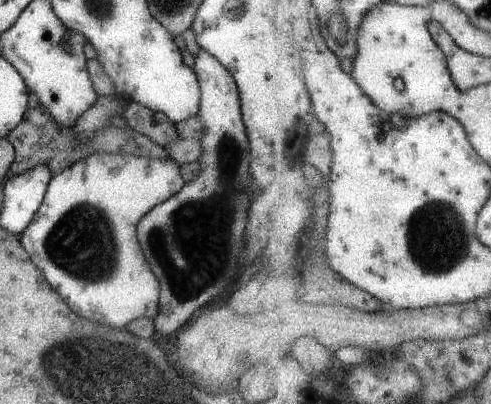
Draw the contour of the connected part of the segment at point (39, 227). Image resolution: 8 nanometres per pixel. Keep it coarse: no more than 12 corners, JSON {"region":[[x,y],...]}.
{"region":[[90,153],[52,175],[20,244],[80,316],[153,318],[136,222],[172,159]]}

